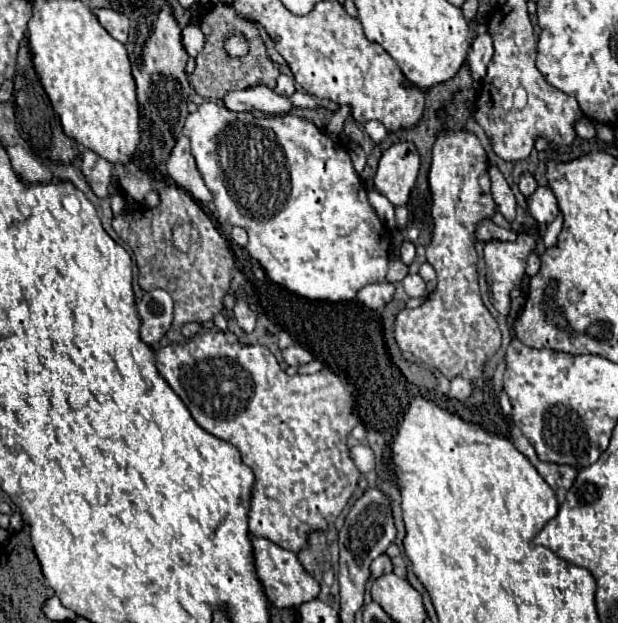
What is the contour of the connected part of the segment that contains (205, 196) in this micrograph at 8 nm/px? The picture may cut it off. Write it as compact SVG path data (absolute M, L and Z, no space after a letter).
M180 136L176 140L176 146L172 148L168 162L166 162L166 174L186 192L190 192L198 202L206 204L210 208L210 212L214 212L212 206L212 196L210 190L206 188L198 168L196 168L196 160L190 152L190 140L188 136Z

